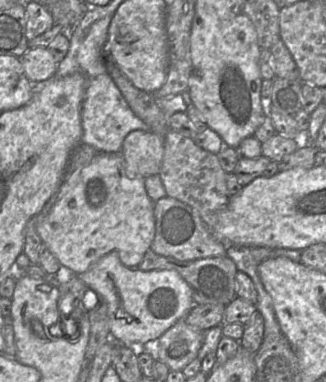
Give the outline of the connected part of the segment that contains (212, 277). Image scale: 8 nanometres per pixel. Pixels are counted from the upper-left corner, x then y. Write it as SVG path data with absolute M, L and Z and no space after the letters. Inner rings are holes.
M150 249L146 251L138 265L142 271L174 270L190 285L194 305L230 304L237 297L236 264L228 256L197 259L193 261L179 261L172 257L158 255Z

